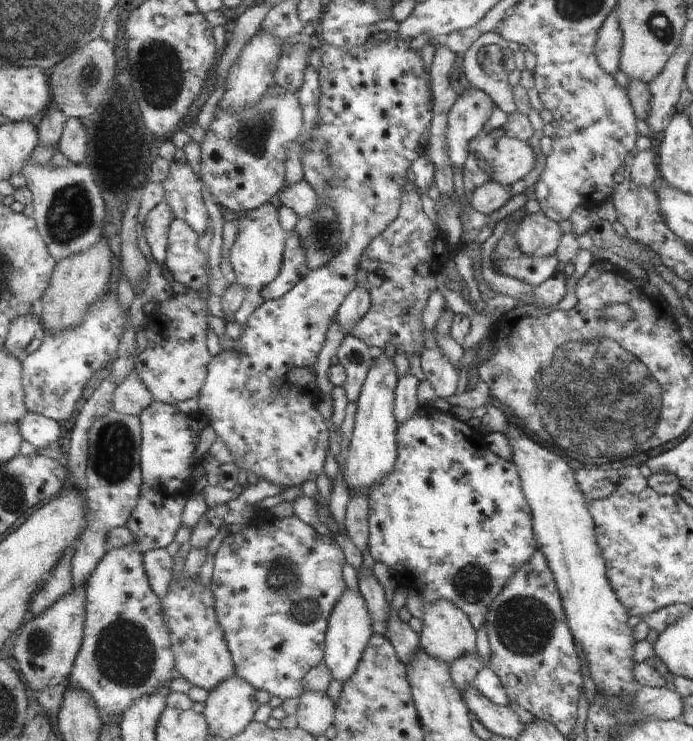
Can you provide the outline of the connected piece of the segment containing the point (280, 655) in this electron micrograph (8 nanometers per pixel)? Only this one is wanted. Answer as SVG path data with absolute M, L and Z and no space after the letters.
M263 514L262 517L251 520L240 533L229 532L214 557L214 574L209 589L216 599L216 613L236 664L236 674L251 683L257 691L267 691L271 696L281 698L283 702L286 699L300 699L306 692L304 680L308 677L308 673L325 661L329 618L332 617L333 610L336 609L347 588L343 578L343 568L348 560L341 545L332 536L319 534L313 525L306 524L295 515L280 518Z

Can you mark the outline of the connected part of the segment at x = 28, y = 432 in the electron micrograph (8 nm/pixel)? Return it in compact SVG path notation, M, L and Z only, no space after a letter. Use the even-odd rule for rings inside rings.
M28 412L18 425L24 440L36 448L47 448L61 438L59 422L42 414Z

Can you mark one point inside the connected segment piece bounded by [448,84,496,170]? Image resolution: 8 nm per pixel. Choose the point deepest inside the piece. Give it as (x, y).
(470, 113)

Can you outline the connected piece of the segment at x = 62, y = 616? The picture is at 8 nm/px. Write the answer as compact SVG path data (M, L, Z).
M74 584L73 588L47 609L45 614L28 617L25 626L22 626L15 636L13 656L25 674L33 693L51 685L68 684L84 642L84 628L88 614L86 588L87 585Z

